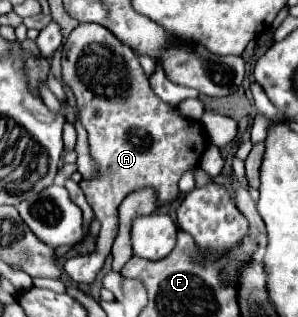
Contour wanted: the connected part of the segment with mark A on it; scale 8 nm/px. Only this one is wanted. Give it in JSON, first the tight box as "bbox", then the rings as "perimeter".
{"bbox":[62,23,212,285],"perimeter":[[[80,23],[70,33],[62,47],[62,77],[76,95],[80,121],[88,131],[90,157],[98,165],[92,179],[80,181],[80,189],[102,223],[98,251],[77,255],[64,263],[64,271],[78,285],[90,285],[116,239],[120,203],[132,191],[150,187],[162,207],[178,199],[178,179],[186,171],[194,173],[196,187],[212,183],[212,177],[200,167],[200,157],[210,141],[198,121],[182,117],[152,91],[138,55],[102,25]]]}

